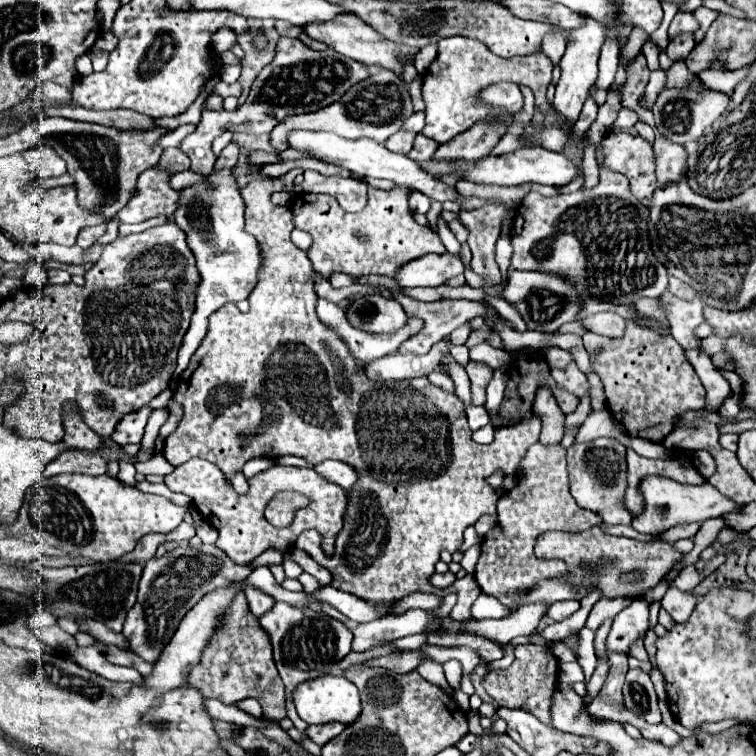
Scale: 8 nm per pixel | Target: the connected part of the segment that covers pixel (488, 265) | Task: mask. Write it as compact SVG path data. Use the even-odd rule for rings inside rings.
M482 205L474 211L460 211L460 221L468 229L468 245L472 249L470 269L492 285L500 285L500 271L494 261L494 245L500 237L502 219L510 217L504 207Z

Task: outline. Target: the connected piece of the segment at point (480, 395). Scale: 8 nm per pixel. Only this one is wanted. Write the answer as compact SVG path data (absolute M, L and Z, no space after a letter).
M468 361L466 371L472 383L472 405L482 406L486 402L486 385L492 379L492 369L482 361Z

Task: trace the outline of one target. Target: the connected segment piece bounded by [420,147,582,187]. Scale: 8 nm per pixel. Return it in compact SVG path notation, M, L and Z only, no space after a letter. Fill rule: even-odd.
M524 147L518 149L514 153L502 155L502 157L484 157L480 161L454 161L454 163L446 163L446 161L424 161L420 163L428 173L442 177L446 173L460 173L464 175L464 179L474 181L474 183L486 183L486 185L522 185L522 183L542 183L542 185L554 185L554 187L564 187L568 185L572 179L576 179L582 171L580 167L576 167L570 159L566 159L566 155L562 153L552 153L546 151L542 147Z

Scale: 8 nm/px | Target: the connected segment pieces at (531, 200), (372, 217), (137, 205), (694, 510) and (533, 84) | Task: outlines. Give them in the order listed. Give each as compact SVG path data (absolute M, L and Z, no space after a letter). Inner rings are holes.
M634 29L626 47L620 53L618 73L608 89L606 103L598 109L596 121L584 134L584 143L597 145L596 161L599 168L599 183L591 191L578 190L570 194L545 197L540 193L528 193L518 207L512 227L512 267L522 271L544 271L568 277L578 291L582 291L582 311L578 321L598 311L612 311L616 305L634 303L642 297L660 297L668 289L668 271L656 261L648 241L648 207L644 207L628 187L628 179L621 173L607 170L602 165L600 141L616 121L620 103L620 87L626 79L626 65L638 53L642 53L648 35ZM597 198L611 198L612 203L592 205Z
M368 187L370 199L360 213L342 211L338 201L330 195L296 195L290 205L294 213L294 225L306 229L314 239L312 247L306 251L314 271L324 279L328 279L332 273L344 273L352 277L376 273L394 277L396 271L412 259L420 259L428 253L444 253L446 249L440 237L426 225L418 225L412 219L412 211L408 207L410 193L412 191L406 187L392 187L390 191ZM356 231L362 231L366 239L356 237Z
M146 169L140 177L136 189L138 195L128 201L128 205L118 213L120 223L142 223L160 213L170 217L178 207L178 191L168 183L170 173L158 169Z
M646 477L644 483L640 485L646 505L644 511L640 515L636 515L632 519L632 527L640 533L658 533L658 531L666 531L678 523L692 523L692 521L706 521L712 517L720 517L732 511L742 511L742 507L724 497L718 489L714 489L710 483L704 485L680 485L672 479L664 479L664 477Z
M450 37L450 39L440 41L438 45L440 45L438 57L428 67L424 75L424 85L422 85L422 95L426 103L426 127L422 129L424 137L434 139L436 143L442 145L442 143L448 143L454 135L482 121L490 113L490 109L476 99L476 93L500 81L528 85L536 95L536 105L542 111L552 109L548 107L548 101L546 101L546 87L552 81L554 65L544 53L502 59L498 55L492 55L492 51L488 51L482 43L476 43L466 37Z

